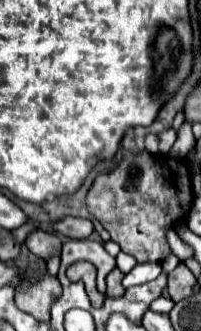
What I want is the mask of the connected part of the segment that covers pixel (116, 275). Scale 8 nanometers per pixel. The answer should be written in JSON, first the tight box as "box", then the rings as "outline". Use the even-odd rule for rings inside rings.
{"box":[107,267,123,297],"outline":[[[115,267],[109,275],[107,275],[107,289],[109,289],[109,295],[117,297],[117,295],[123,295],[123,285],[121,285],[121,279],[123,279],[123,273]]]}

